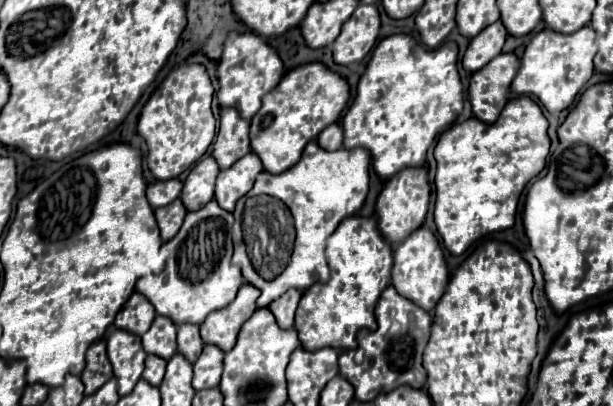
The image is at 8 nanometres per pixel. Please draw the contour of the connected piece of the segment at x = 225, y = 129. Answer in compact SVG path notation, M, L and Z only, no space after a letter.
M236 108L220 110L220 128L214 136L212 156L216 158L222 170L230 168L236 160L240 160L250 152L248 128L250 128L250 122L240 118Z

